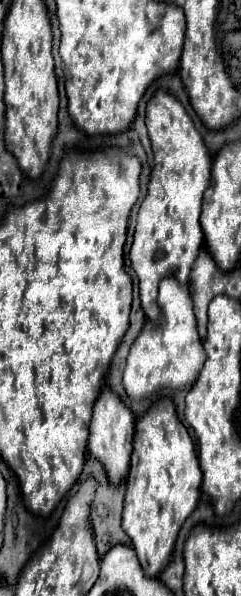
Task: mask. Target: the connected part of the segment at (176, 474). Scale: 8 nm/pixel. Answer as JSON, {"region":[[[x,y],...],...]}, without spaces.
{"region":[[[163,398],[137,420],[123,508],[123,530],[129,534],[149,578],[159,578],[169,564],[177,534],[201,498],[201,480],[203,472],[195,444],[187,428],[179,422],[173,402]]]}

